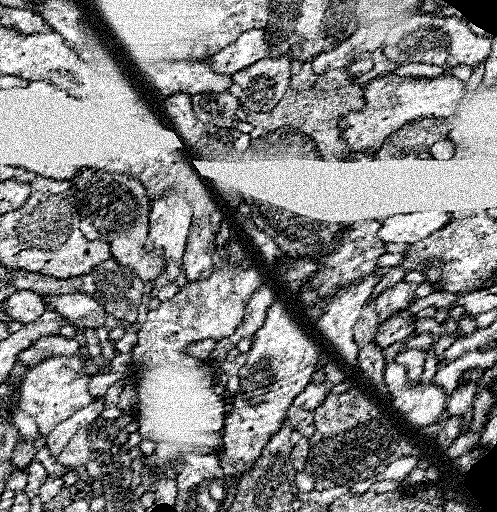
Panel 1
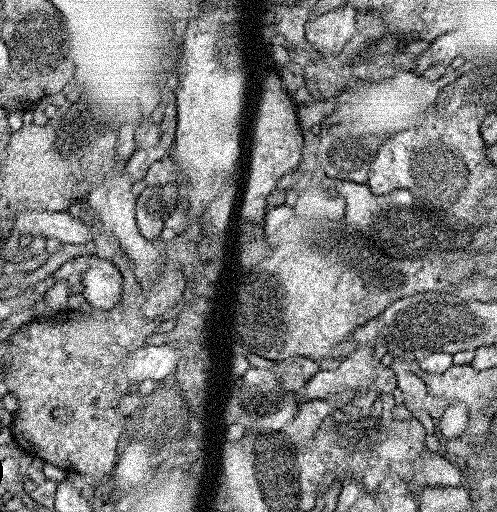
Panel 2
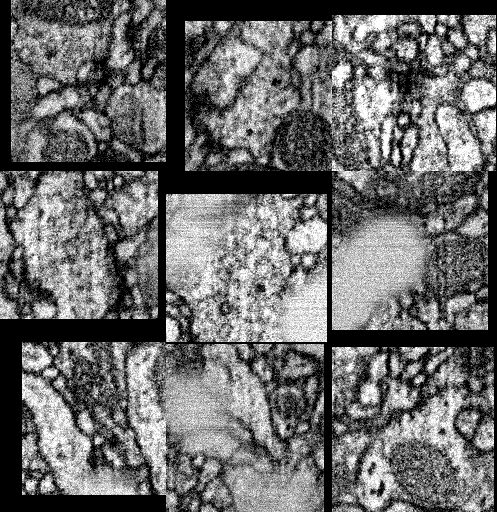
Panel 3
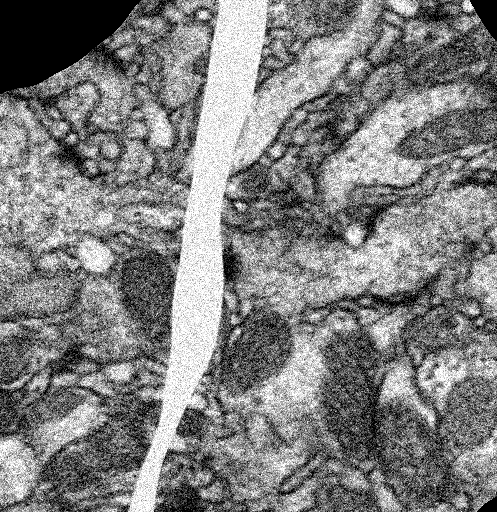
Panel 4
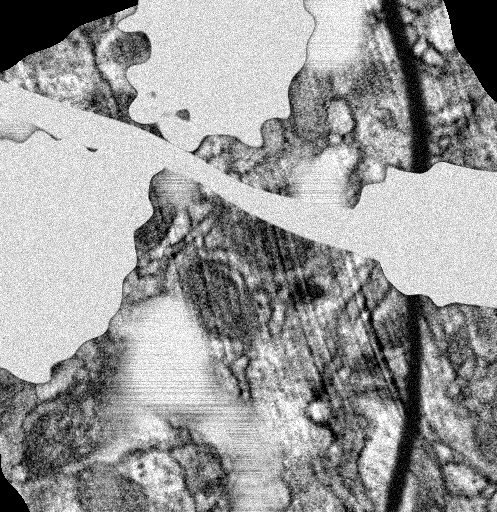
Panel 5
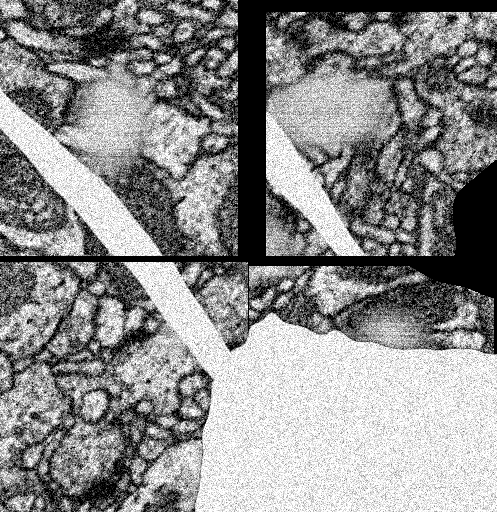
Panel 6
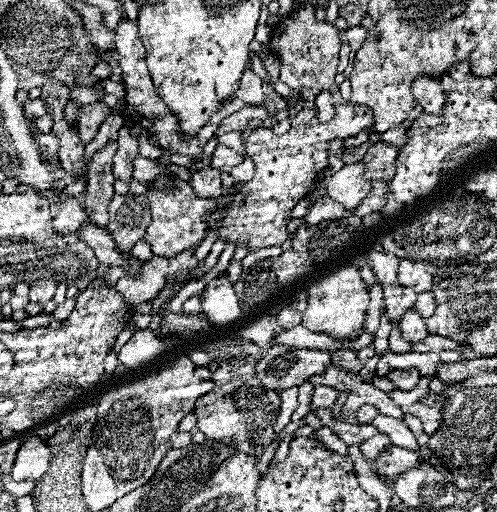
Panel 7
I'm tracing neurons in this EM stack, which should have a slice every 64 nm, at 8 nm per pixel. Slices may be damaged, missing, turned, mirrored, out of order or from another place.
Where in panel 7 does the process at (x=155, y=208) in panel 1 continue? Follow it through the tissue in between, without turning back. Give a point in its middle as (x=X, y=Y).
(x=350, y=185)

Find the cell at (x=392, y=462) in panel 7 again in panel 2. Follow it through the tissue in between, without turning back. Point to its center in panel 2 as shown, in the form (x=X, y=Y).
(x=436, y=502)

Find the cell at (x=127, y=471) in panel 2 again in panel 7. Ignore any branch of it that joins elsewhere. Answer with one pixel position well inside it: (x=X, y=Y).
(x=33, y=460)

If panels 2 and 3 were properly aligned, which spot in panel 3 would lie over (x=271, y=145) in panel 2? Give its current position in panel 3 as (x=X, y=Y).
(x=92, y=286)

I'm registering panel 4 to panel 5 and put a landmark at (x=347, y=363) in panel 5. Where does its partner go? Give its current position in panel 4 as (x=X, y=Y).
(x=293, y=213)

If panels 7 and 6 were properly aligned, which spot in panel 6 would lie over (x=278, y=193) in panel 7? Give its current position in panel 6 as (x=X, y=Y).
(x=171, y=350)

